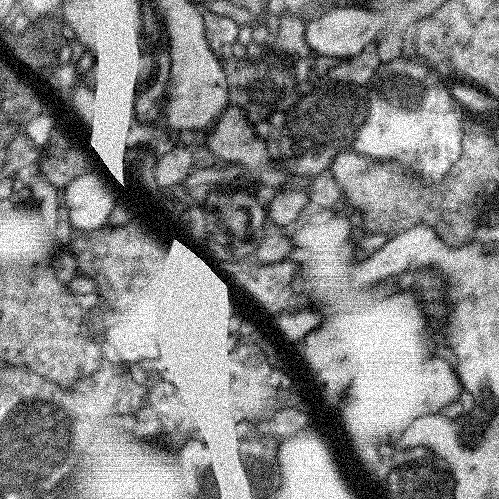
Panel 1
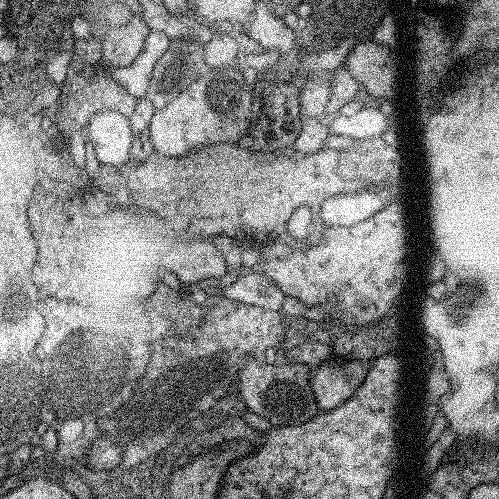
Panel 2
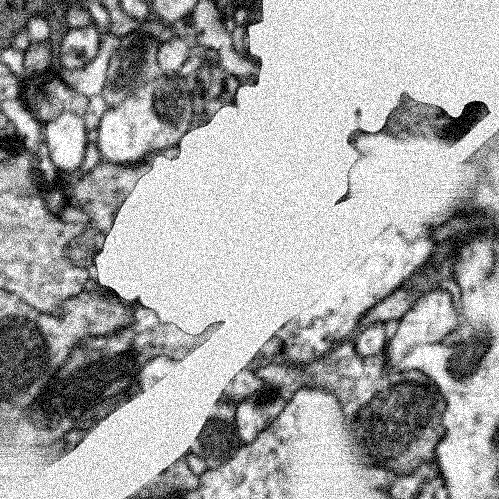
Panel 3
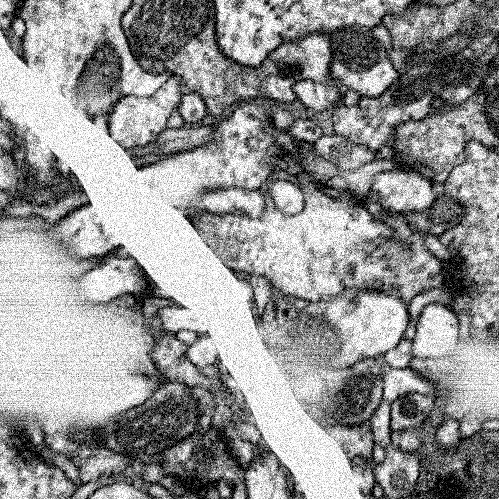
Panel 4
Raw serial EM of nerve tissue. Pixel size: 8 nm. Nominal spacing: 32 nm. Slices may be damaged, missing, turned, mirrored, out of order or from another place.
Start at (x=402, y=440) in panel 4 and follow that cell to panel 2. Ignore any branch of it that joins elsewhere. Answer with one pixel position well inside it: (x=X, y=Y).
(x=118, y=14)

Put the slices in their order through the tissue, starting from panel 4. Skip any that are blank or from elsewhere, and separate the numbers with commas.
4, 3, 1, 2

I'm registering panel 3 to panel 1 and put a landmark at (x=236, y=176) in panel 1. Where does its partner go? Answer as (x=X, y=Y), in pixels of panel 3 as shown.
(x=214, y=65)

